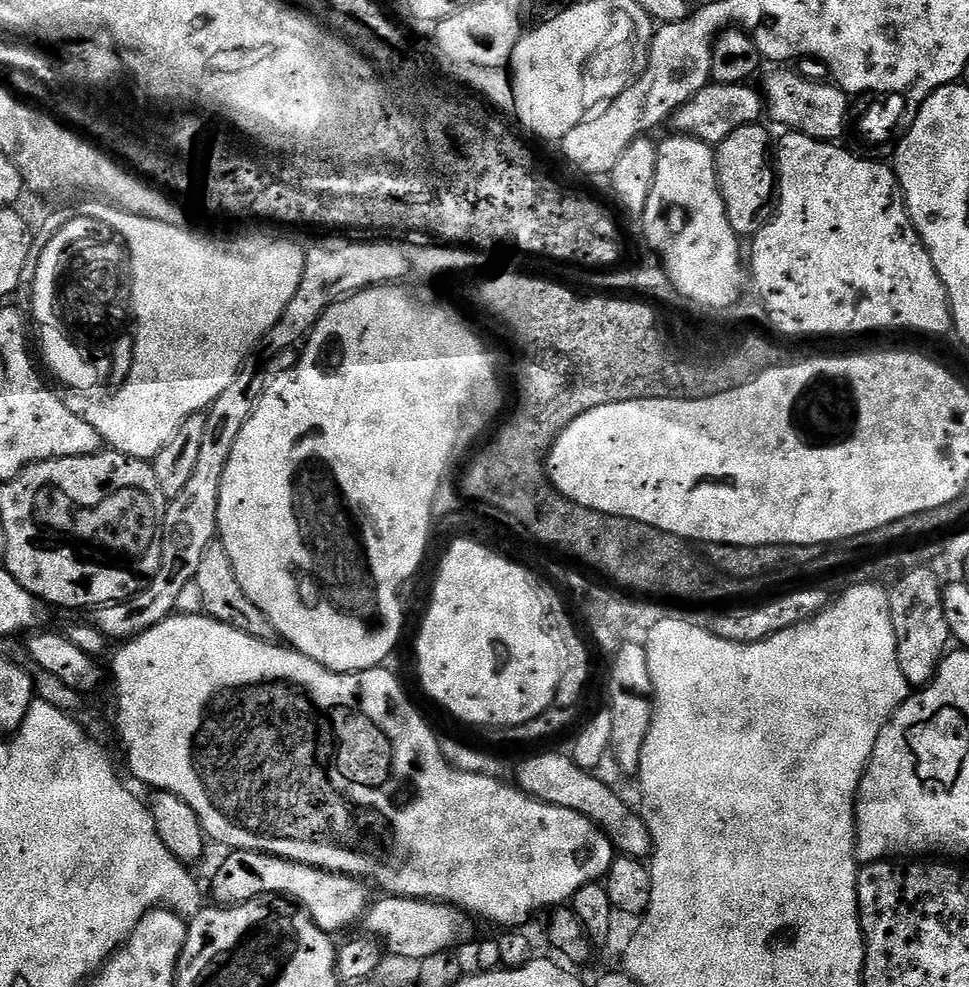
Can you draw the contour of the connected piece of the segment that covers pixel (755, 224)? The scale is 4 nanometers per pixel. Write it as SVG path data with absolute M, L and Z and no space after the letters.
M757 122L747 124L730 138L726 138L721 144L715 145L716 153L716 177L718 186L722 194L722 202L726 206L726 218L730 226L736 231L737 236L741 238L751 238L762 230L772 220L774 205L778 199L778 169L774 163L774 136L763 128L763 123Z

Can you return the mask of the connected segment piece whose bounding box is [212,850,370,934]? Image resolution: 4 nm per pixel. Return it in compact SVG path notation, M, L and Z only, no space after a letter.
M235 850L227 853L228 857L216 868L216 873L212 876L212 896L217 905L231 906L241 904L247 900L257 898L267 898L277 895L281 898L291 898L299 904L304 911L310 914L310 918L322 931L329 934L337 934L343 928L348 928L352 923L359 921L368 910L370 897L369 885L365 881L359 880L357 876L347 876L341 872L327 872L325 868L315 868L302 862L294 862L286 858L271 856L265 852L238 852Z

